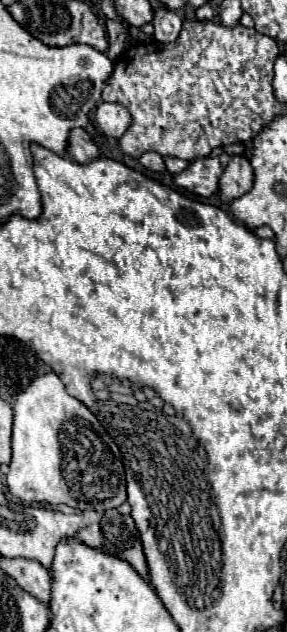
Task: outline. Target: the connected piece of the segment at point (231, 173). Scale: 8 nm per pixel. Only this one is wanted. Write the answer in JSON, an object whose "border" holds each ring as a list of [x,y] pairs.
{"border":[[[233,154],[231,162],[227,164],[221,180],[219,180],[219,190],[221,190],[221,200],[231,202],[243,194],[247,194],[253,188],[253,168],[247,156]]]}

